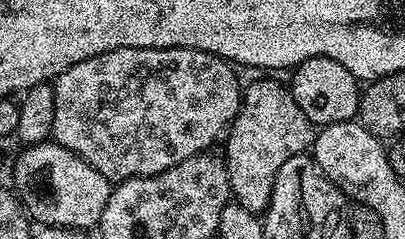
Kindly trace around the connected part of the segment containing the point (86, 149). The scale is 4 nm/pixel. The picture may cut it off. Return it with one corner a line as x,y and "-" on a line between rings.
122,46
116,50
101,52
97,56
89,56
89,60
81,60
81,64
73,64
73,68
61,72
53,83
55,87
55,107
53,108
51,138
57,144
61,144
77,156
81,156
81,160
85,160
93,168
97,168
97,172
101,172
101,176
105,176
107,181
112,184
118,184
130,178
160,174
169,168
173,168
173,164
181,164
181,160
189,160
194,154
210,151
214,147
211,145
214,144
215,137
219,133
222,135
234,122
235,113
238,112
241,101
241,81
239,82
238,76
235,75
235,70
236,67
227,59
218,58
216,54
191,50
187,46
174,46
168,50

